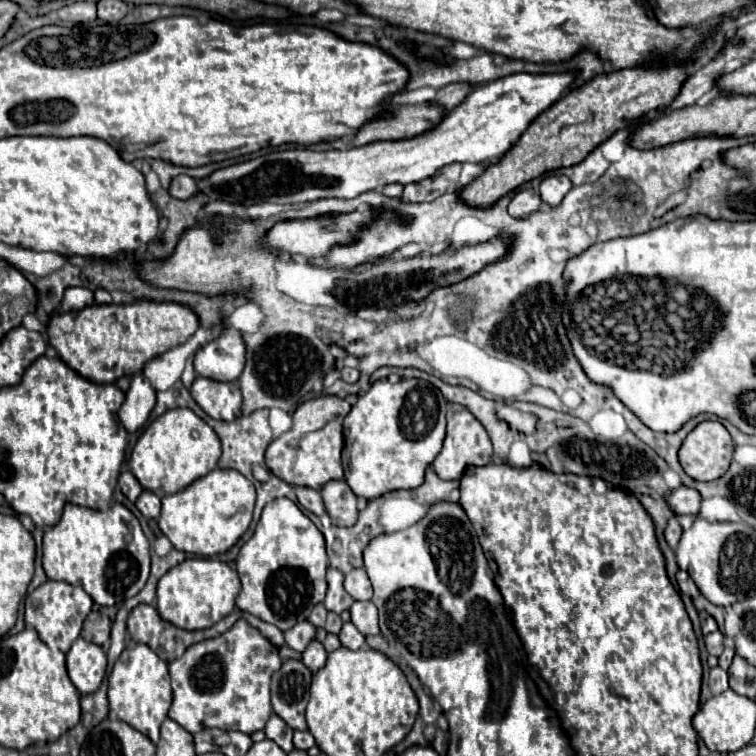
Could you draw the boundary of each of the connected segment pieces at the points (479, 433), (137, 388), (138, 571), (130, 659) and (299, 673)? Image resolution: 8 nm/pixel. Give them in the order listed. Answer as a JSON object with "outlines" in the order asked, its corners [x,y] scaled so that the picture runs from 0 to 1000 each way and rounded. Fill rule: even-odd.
{"outlines":[[[[594,534],[591,537],[591,579],[589,579],[586,595],[581,598],[581,603],[573,611],[578,630],[586,635],[607,635],[612,630],[615,619],[649,614],[652,611],[649,603],[652,603],[649,582],[647,582],[642,566],[636,563],[636,558],[618,540],[607,537],[607,534]]],[[[181,495],[173,500],[173,513],[165,521],[165,532],[157,540],[157,556],[168,571],[181,571],[197,556],[200,542],[205,540],[205,524],[200,505]]],[[[86,667],[78,693],[60,701],[57,754],[65,767],[107,772],[126,799],[152,802],[189,780],[197,765],[197,717],[179,680],[163,667],[139,677]]],[[[171,849],[165,862],[157,868],[152,876],[144,897],[142,897],[142,923],[144,923],[144,937],[147,942],[192,971],[202,984],[210,979],[210,960],[221,950],[224,934],[226,934],[226,902],[224,902],[224,889],[221,878],[192,852]]],[[[380,873],[361,892],[358,934],[374,952],[403,952],[393,947],[393,937],[406,937],[411,907],[411,889],[396,873]]]]}

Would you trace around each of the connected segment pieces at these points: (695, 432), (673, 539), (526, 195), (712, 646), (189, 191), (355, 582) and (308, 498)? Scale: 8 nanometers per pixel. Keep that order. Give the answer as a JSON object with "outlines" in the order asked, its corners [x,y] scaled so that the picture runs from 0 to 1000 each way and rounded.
{"outlines":[[[[946,556],[925,558],[898,593],[898,614],[919,635],[946,635],[967,614],[970,582],[962,566]]],[[[890,683],[890,685],[885,685],[885,690],[882,690],[882,696],[880,696],[880,714],[882,714],[882,720],[893,728],[898,712],[901,712],[901,696],[898,696],[896,685]]],[[[689,251],[679,259],[673,270],[673,283],[684,291],[700,288],[705,280],[710,280],[716,272],[716,259],[708,251]]],[[[943,836],[933,841],[933,857],[938,865],[943,868],[954,868],[956,862],[956,839],[954,836]]],[[[234,233],[226,246],[224,246],[224,254],[229,262],[237,262],[237,265],[250,265],[253,259],[258,259],[263,254],[261,249],[261,238],[253,235],[253,233]]],[[[470,751],[456,762],[456,780],[467,794],[491,794],[493,788],[491,767],[480,751]]],[[[390,646],[390,653],[393,653],[393,661],[401,672],[406,672],[409,677],[419,680],[419,683],[427,683],[430,680],[430,669],[427,669],[427,659],[419,648],[411,648],[411,646]]]]}

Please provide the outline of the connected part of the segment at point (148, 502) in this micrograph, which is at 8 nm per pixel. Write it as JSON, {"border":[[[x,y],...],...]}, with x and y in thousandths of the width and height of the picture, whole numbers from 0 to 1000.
{"border":[[[192,648],[192,651],[181,659],[179,669],[181,669],[181,675],[184,675],[194,688],[202,688],[202,685],[208,688],[210,680],[213,680],[213,661],[210,661],[202,651],[197,651],[197,648]]]}

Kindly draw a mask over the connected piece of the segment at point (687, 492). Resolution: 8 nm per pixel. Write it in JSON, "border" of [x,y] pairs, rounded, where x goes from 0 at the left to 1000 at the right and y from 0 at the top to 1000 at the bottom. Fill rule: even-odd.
{"border":[[[898,643],[898,646],[888,648],[882,656],[882,667],[888,669],[888,675],[893,680],[919,683],[919,680],[925,680],[925,664],[927,664],[925,651],[911,643]]]}

